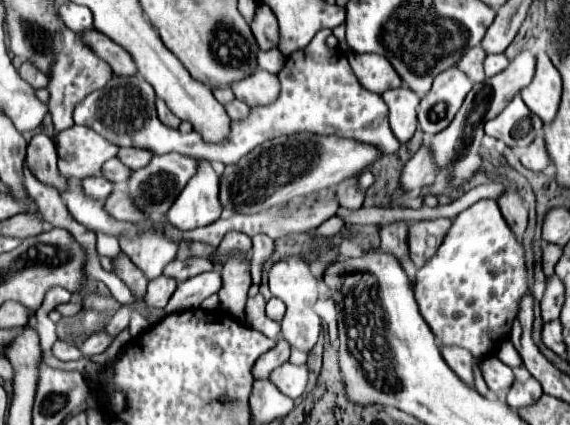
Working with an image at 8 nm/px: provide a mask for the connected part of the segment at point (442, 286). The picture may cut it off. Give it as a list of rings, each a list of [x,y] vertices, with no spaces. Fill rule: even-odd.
[[[481,199],[453,221],[437,255],[415,277],[415,299],[423,319],[445,345],[461,345],[483,359],[511,331],[521,297],[529,291],[523,245],[505,223],[497,201]]]

